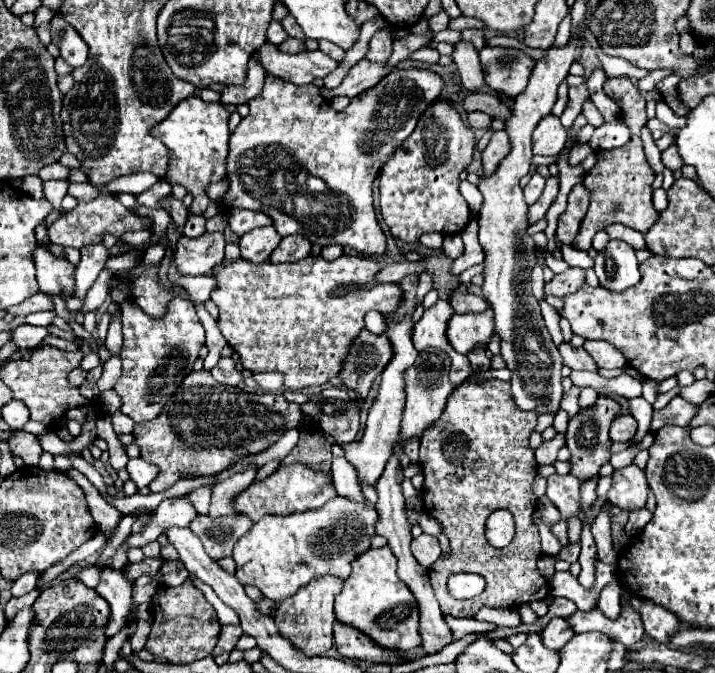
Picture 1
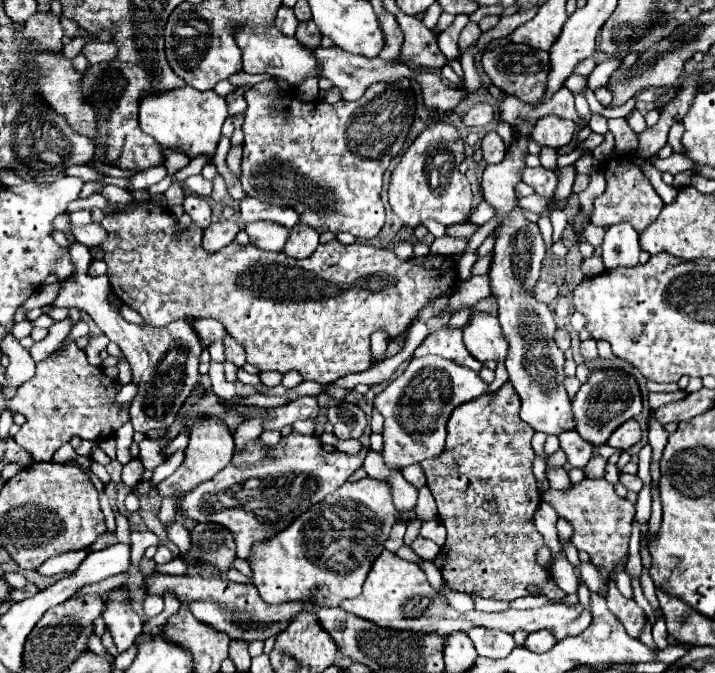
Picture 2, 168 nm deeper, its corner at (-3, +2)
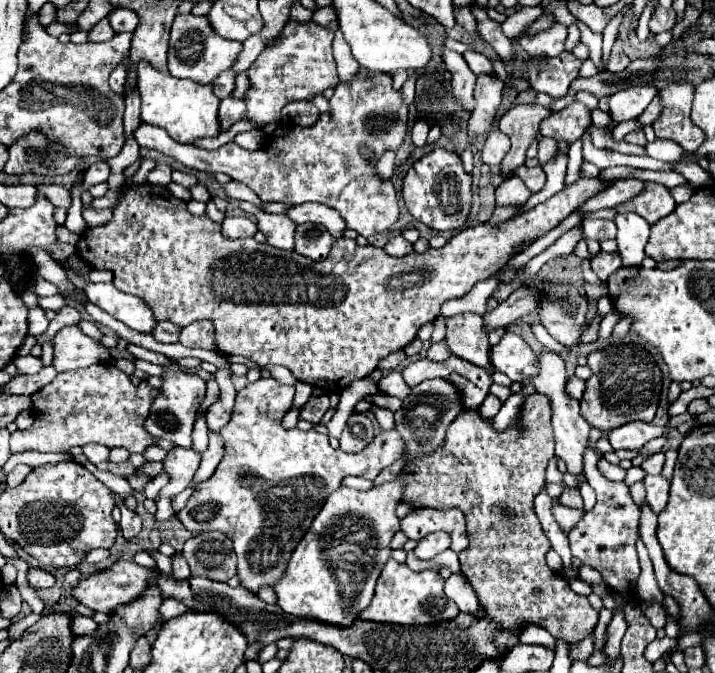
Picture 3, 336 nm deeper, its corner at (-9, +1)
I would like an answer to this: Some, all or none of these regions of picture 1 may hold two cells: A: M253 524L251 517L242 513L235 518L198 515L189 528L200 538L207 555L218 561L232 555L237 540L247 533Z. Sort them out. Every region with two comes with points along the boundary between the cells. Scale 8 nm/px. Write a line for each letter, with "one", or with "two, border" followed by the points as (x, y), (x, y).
A: one

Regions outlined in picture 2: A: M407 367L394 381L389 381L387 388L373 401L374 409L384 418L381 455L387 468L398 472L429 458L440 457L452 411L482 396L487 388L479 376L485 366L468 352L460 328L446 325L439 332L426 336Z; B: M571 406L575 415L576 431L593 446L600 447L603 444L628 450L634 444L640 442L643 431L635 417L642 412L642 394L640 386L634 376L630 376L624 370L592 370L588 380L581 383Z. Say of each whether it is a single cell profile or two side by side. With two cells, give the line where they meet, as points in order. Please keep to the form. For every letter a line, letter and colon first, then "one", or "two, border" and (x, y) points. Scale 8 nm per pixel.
A: two, border (413, 357), (436, 354), (451, 359), (478, 373)
B: two, border (634, 419), (630, 418), (623, 421), (609, 435), (607, 442)

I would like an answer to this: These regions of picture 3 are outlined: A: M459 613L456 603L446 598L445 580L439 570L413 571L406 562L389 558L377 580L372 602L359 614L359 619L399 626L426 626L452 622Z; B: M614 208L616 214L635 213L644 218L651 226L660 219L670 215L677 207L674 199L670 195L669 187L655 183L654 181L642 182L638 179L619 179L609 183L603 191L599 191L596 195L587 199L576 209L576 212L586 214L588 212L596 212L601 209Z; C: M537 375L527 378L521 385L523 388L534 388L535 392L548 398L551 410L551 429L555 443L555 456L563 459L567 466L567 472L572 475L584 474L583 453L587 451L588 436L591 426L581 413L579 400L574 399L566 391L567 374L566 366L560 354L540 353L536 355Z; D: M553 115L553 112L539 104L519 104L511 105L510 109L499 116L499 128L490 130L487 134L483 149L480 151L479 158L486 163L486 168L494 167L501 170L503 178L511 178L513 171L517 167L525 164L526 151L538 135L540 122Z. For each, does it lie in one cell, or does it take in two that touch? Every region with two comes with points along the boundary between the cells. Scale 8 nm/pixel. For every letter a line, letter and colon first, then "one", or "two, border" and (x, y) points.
A: one
B: two, border (643, 182), (642, 189), (639, 192), (626, 201), (612, 207)
C: one
D: two, border (498, 129), (510, 142), (509, 151), (501, 161), (499, 168)

